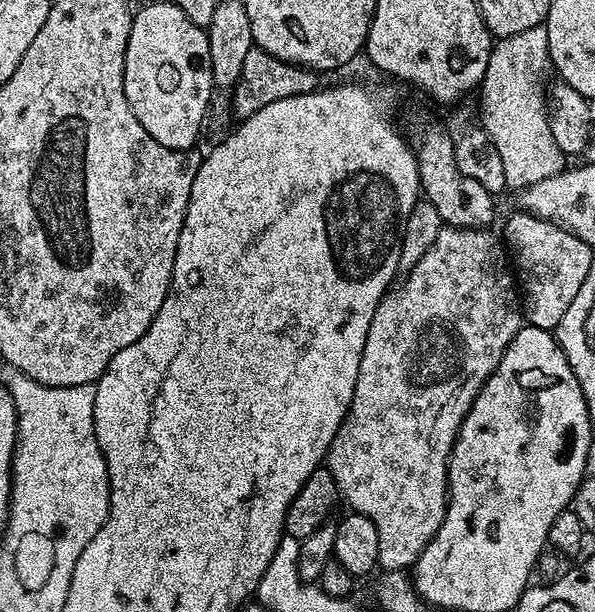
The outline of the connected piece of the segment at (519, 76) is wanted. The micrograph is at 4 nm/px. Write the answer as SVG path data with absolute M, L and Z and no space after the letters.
M544 24L519 31L519 35L502 37L494 44L487 59L487 75L479 86L481 109L485 112L483 128L499 150L505 184L510 190L526 189L539 179L566 168L567 157L561 152L555 135L551 135L547 112L547 82L551 77L549 44Z

